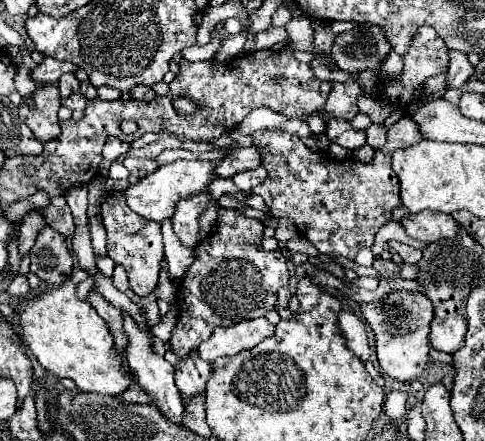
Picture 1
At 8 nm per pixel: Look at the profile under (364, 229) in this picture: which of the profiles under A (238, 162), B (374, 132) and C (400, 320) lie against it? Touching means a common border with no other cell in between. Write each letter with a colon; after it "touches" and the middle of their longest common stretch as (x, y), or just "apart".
A: touches (258, 152)
B: touches (385, 142)
C: apart

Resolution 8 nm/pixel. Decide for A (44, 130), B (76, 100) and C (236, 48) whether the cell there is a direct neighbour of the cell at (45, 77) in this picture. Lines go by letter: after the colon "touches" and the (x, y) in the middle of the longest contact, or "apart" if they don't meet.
A: touches (46, 84)
B: apart
C: apart

